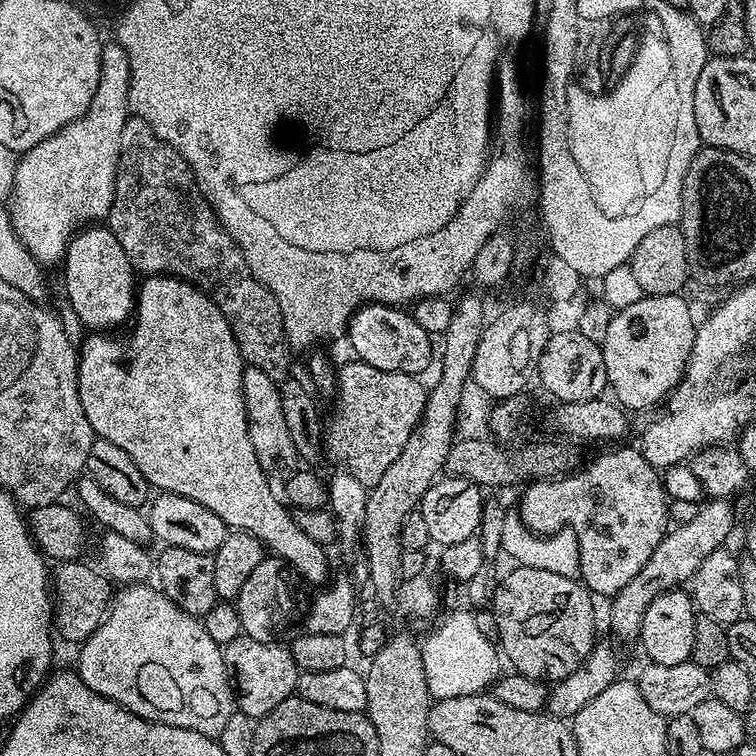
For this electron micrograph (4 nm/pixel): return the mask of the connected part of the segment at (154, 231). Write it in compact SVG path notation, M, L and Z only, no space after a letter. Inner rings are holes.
M130 118L122 130L114 202L106 226L126 250L137 273L144 272L140 274L145 277L177 276L205 292L222 310L222 318L230 322L245 365L270 374L277 382L289 375L288 363L294 352L288 346L278 298L254 278L242 250L216 219L182 154L139 118Z

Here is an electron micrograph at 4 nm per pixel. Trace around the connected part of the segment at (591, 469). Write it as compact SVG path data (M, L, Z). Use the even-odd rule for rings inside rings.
M612 446L609 452L604 452L601 456L596 456L592 461L589 462L588 465L583 468L583 466L577 467L575 470L569 472L567 475L563 475L557 479L547 479L547 480L533 480L531 483L527 485L523 490L524 493L520 496L520 507L518 507L518 513L522 520L522 522L531 530L539 536L552 536L558 532L560 532L563 528L572 528L574 530L574 534L578 538L578 550L580 551L580 575L579 579L582 581L585 588L588 589L589 592L595 594L597 597L605 596L605 598L611 598L618 594L618 590L622 590L622 586L626 586L626 582L631 582L634 579L634 574L638 574L638 570L642 570L642 566L646 566L646 562L650 562L650 554L654 554L654 550L658 550L658 542L662 542L662 538L665 536L668 531L670 531L670 517L668 514L668 506L669 506L669 498L668 493L664 490L664 482L661 476L661 473L654 466L650 466L650 462L646 462L646 458L640 452L639 447L632 446L632 448L614 448L618 446Z

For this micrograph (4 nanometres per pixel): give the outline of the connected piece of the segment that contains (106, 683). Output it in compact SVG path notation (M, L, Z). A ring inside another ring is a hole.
M145 582L121 587L115 593L104 621L98 626L98 630L94 630L94 634L90 634L88 640L79 645L78 652L80 652L78 674L82 678L82 682L86 682L86 686L90 686L90 690L118 702L123 708L138 714L143 720L153 720L166 726L178 726L186 730L194 730L203 736L216 738L219 737L222 726L226 726L226 718L230 718L230 714L234 711L232 687L228 684L228 675L224 669L224 653L221 645L216 644L214 638L210 638L210 634L206 634L203 623L197 617L186 614L178 606L174 606L174 602L170 602L170 598L166 598L159 587L153 586L151 583Z

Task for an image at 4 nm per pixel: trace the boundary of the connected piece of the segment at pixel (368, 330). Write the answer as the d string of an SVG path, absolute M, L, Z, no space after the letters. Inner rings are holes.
M362 304L360 309L348 320L348 331L346 340L352 343L355 359L366 362L370 366L374 366L378 370L390 370L391 372L401 372L402 374L410 374L419 377L420 372L424 372L428 368L428 363L433 363L434 352L432 356L433 337L415 321L413 313L405 310L400 306L391 304Z

